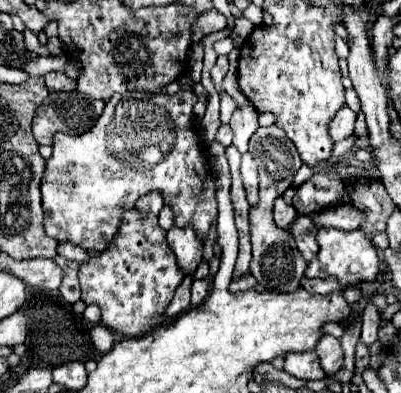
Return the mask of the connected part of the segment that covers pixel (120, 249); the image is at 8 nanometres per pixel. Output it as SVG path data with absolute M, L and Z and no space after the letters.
M125 212L123 222L121 222L121 232L117 234L117 240L101 252L101 256L91 256L89 262L81 264L79 268L79 282L81 282L81 300L85 304L99 304L101 306L101 324L105 324L109 330L121 334L121 336L145 336L149 334L155 326L163 322L165 308L173 300L173 294L177 286L183 282L185 274L177 266L175 254L171 252L165 230L157 224L157 216L141 216L141 212Z

